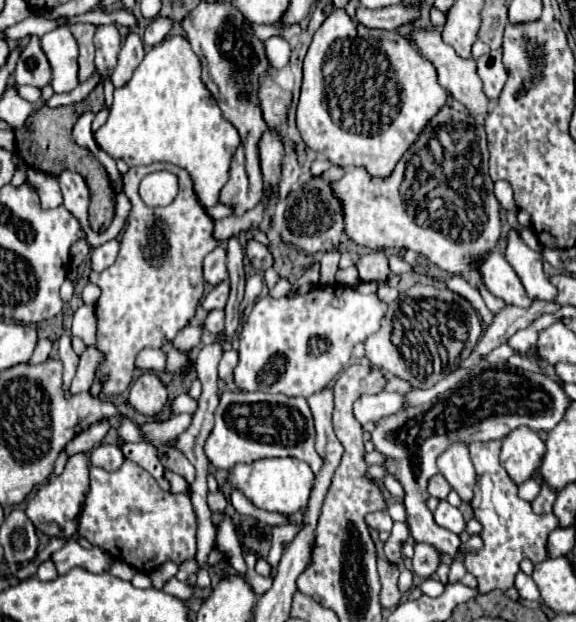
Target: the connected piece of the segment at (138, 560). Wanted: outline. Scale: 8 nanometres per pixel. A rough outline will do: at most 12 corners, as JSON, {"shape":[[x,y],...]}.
{"shape":[[90,468],[78,534],[138,572],[196,554],[188,494]]}

